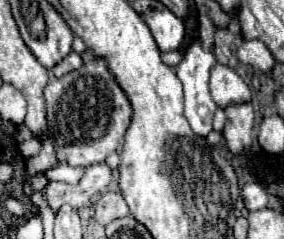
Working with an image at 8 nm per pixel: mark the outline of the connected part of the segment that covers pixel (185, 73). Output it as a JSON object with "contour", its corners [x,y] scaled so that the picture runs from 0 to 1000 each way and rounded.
{"contour":[[[690,172],[620,280],[620,314],[648,356],[648,481],[676,548],[704,573],[725,573],[746,548],[746,490],[768,456],[732,372],[732,322],[754,264],[754,222],[711,205],[704,172]]]}

